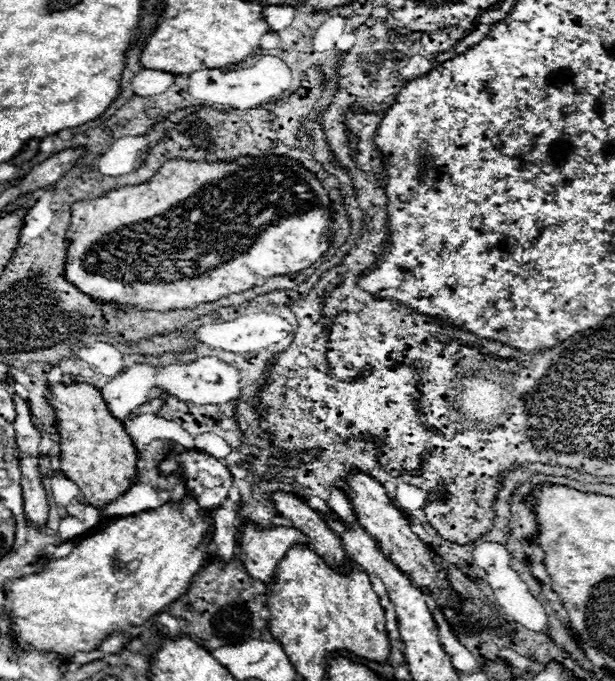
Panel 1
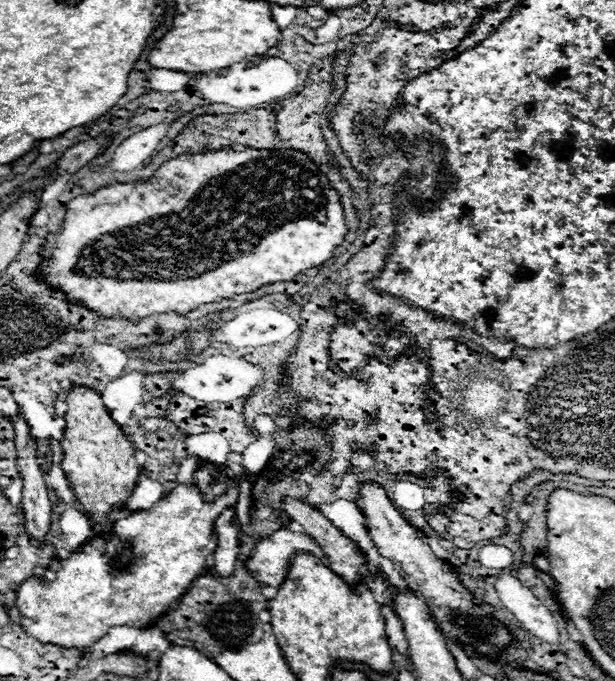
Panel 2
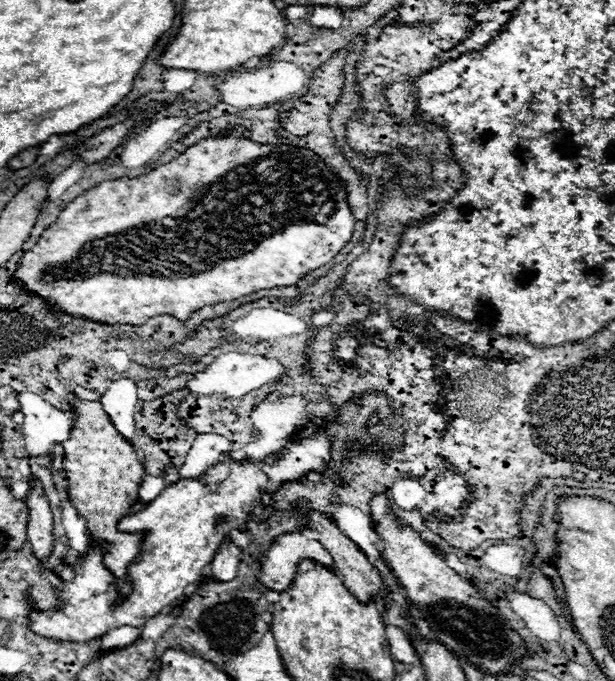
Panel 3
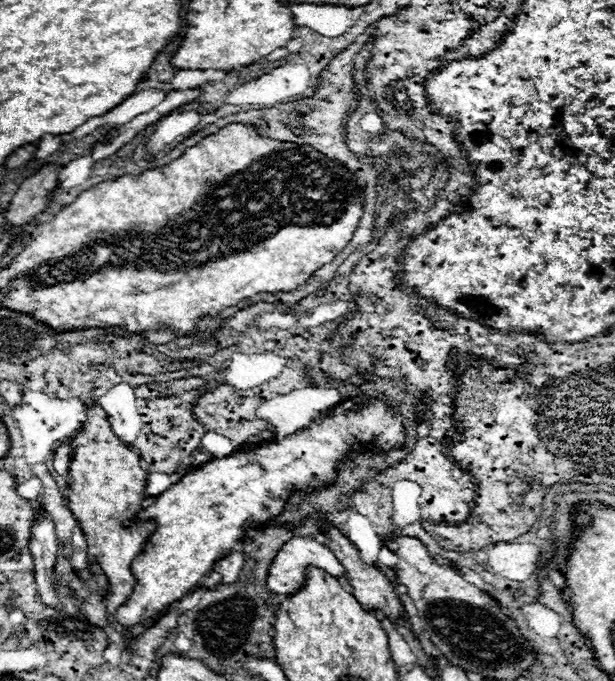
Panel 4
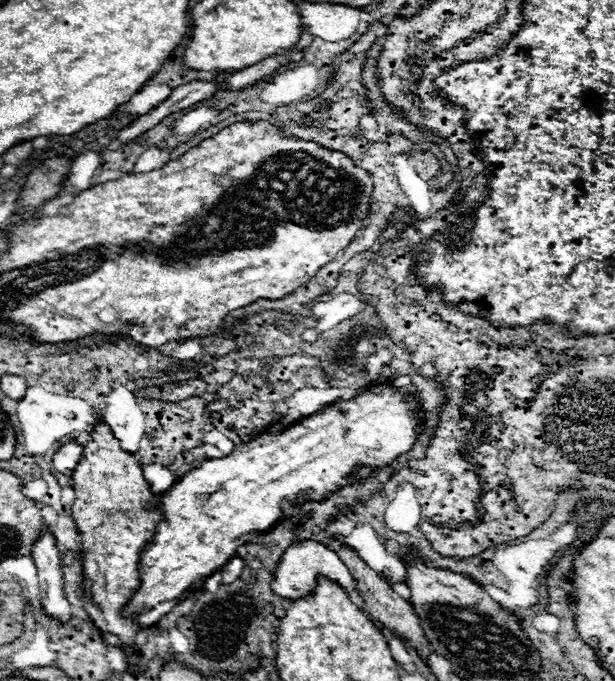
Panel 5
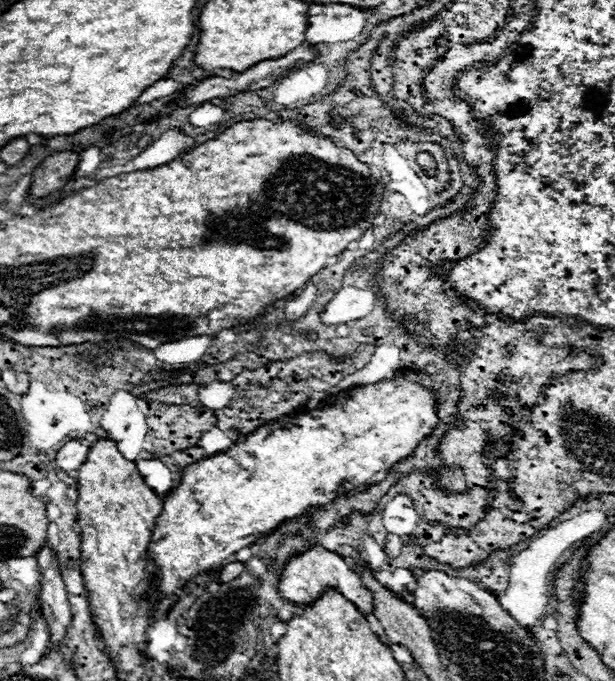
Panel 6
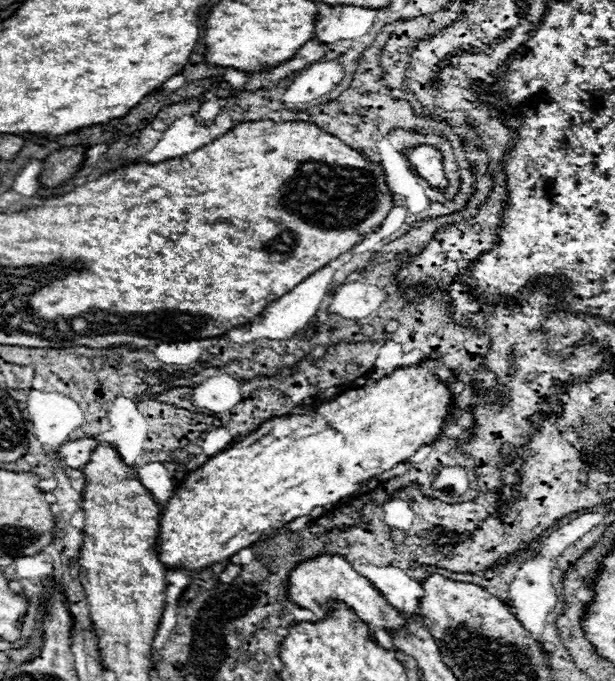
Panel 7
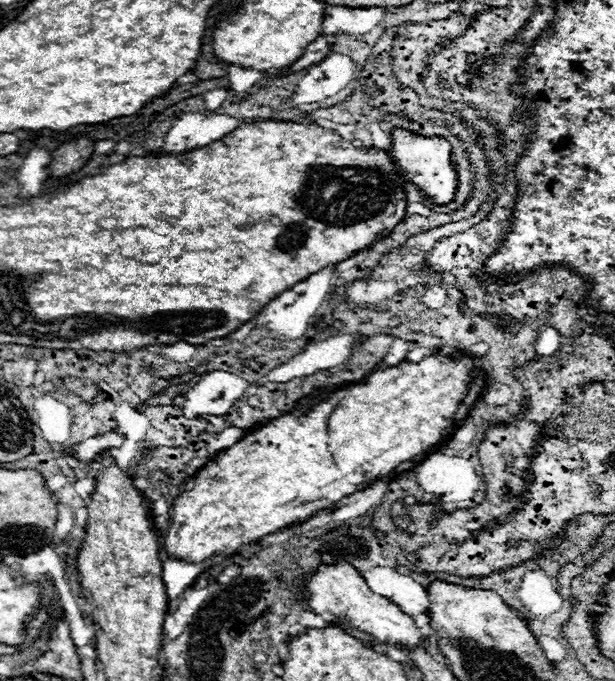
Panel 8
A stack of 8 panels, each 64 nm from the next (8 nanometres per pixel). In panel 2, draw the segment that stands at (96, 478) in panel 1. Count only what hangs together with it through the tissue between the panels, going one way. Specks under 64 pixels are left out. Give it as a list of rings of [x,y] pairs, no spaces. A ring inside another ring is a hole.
[[[86,386],[72,388],[64,392],[64,402],[68,410],[64,414],[64,440],[60,442],[64,450],[62,470],[72,484],[76,492],[74,496],[82,510],[90,516],[94,526],[100,526],[102,532],[108,534],[112,528],[112,524],[108,524],[108,514],[118,510],[128,500],[140,476],[134,458],[136,448],[118,428],[118,424],[110,420],[108,410],[104,408],[104,402],[100,400],[100,394],[96,390]]]

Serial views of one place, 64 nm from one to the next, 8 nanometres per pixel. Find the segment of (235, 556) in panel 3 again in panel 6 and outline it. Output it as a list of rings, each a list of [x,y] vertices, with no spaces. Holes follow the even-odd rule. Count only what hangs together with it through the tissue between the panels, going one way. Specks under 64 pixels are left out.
[[[230,562],[230,564],[226,564],[226,566],[222,568],[222,572],[220,572],[220,582],[230,582],[230,580],[238,578],[242,572],[244,572],[244,564],[242,564],[242,562]]]

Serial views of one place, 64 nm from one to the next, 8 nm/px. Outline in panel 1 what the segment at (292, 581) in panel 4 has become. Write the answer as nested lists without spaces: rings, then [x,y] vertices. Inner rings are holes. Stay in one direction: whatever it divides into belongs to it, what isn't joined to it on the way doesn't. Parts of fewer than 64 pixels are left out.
[[[248,520],[238,528],[238,546],[240,562],[248,576],[270,582],[278,562],[286,556],[292,544],[308,544],[306,536],[288,526],[260,528]]]

